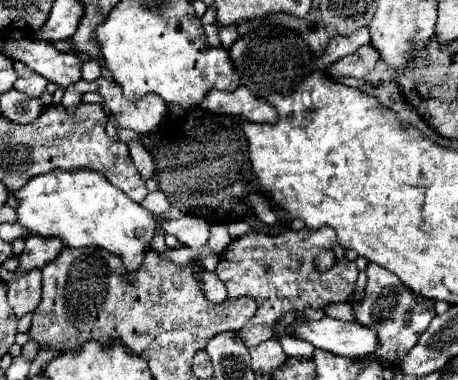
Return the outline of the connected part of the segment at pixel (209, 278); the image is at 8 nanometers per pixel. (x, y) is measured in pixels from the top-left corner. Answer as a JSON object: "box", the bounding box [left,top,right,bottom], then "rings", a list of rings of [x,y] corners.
{"box":[199,272,227,302],"rings":[[[199,272],[199,280],[203,284],[203,292],[207,296],[207,300],[211,302],[223,302],[227,298],[227,290],[225,290],[225,284],[213,274],[213,272]]]}

